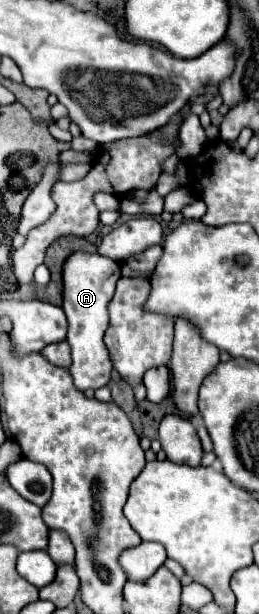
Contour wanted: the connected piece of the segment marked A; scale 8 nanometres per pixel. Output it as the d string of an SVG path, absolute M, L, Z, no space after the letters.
M75 252L67 258L63 266L63 310L69 320L69 334L67 342L71 346L71 366L69 372L73 376L73 382L79 390L87 388L101 388L109 382L113 364L109 360L107 346L103 342L103 334L109 326L109 312L107 306L115 292L115 282L121 278L121 266L113 260L107 260L99 254L87 254L87 252Z

